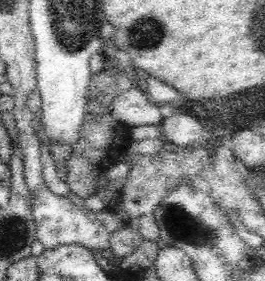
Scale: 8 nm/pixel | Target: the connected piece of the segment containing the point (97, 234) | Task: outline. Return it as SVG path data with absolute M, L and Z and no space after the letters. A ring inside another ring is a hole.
M46 184L31 193L32 215L37 227L37 239L45 249L54 249L58 245L78 244L88 249L105 251L109 247L111 233L96 218L96 212L80 208L70 202L68 196L54 194Z

